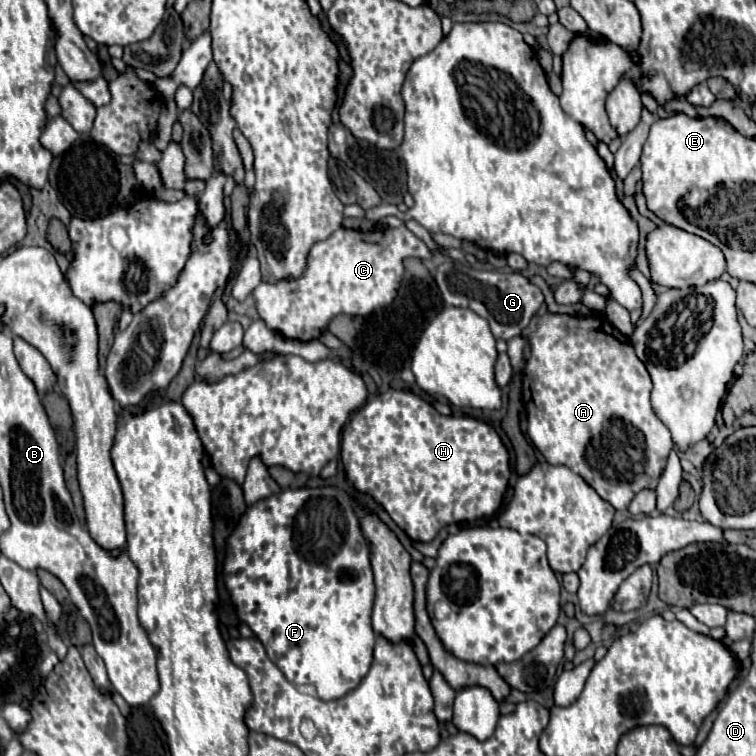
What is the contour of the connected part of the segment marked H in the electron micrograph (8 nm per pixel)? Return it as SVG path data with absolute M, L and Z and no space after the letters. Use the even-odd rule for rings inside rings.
M389 389L365 403L343 427L341 461L345 473L359 493L369 493L411 541L429 543L451 523L489 519L501 507L509 483L509 453L497 431L475 417L453 417L437 413L427 401L411 391Z

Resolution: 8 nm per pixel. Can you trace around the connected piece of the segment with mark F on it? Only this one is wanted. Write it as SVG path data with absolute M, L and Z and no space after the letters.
M321 487L321 489L283 489L279 495L271 495L269 499L263 499L249 507L245 515L241 517L237 529L227 539L227 551L223 561L223 579L231 593L231 599L237 607L237 613L243 623L251 627L251 631L257 635L257 639L263 643L269 659L283 671L289 683L293 685L305 685L313 683L317 687L317 693L323 701L339 699L347 691L355 689L361 679L367 675L371 661L373 661L373 645L375 645L375 633L371 629L371 611L373 611L373 599L375 599L375 585L373 585L373 571L369 561L369 545L359 529L359 519L351 507L351 501L345 497L343 491L335 487Z

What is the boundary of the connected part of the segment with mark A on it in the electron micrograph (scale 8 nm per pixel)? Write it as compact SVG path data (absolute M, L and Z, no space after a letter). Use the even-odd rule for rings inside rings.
M545 313L543 317L535 315L531 319L531 325L521 335L527 337L529 343L531 343L531 357L527 359L527 365L523 369L523 401L525 401L525 407L527 407L527 421L529 421L527 435L533 441L533 445L543 453L543 457L547 459L547 463L569 467L573 473L581 475L587 485L591 485L605 501L609 501L619 511L627 509L629 503L631 503L631 499L639 491L643 491L643 489L655 489L657 481L659 481L659 477L661 477L661 473L665 469L669 451L673 449L673 441L671 441L671 435L669 435L667 427L653 413L653 407L651 407L651 401L649 401L651 387L653 387L651 385L651 377L649 377L645 365L635 355L635 351L633 351L631 343L627 341L627 337L621 335L603 317L597 317L597 315L593 315L593 317L569 317L569 315L553 315L553 313Z

